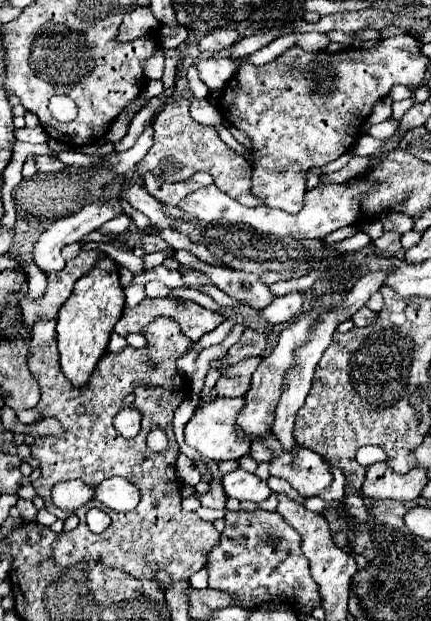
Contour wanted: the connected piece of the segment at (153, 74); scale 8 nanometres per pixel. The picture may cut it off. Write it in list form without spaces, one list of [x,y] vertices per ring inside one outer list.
[[[159,47],[145,63],[143,63],[143,75],[145,79],[161,79],[163,75],[163,49]]]

